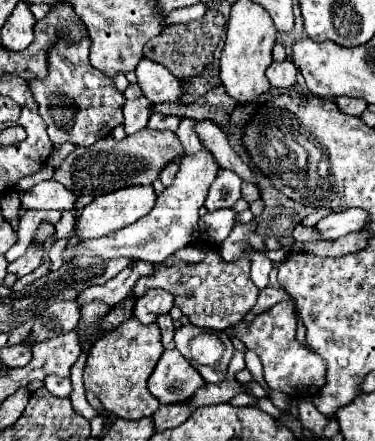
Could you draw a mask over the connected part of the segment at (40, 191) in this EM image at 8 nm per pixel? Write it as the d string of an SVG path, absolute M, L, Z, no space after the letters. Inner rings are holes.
M51 180L33 186L29 192L21 192L19 198L27 210L75 210L77 202L71 190Z

